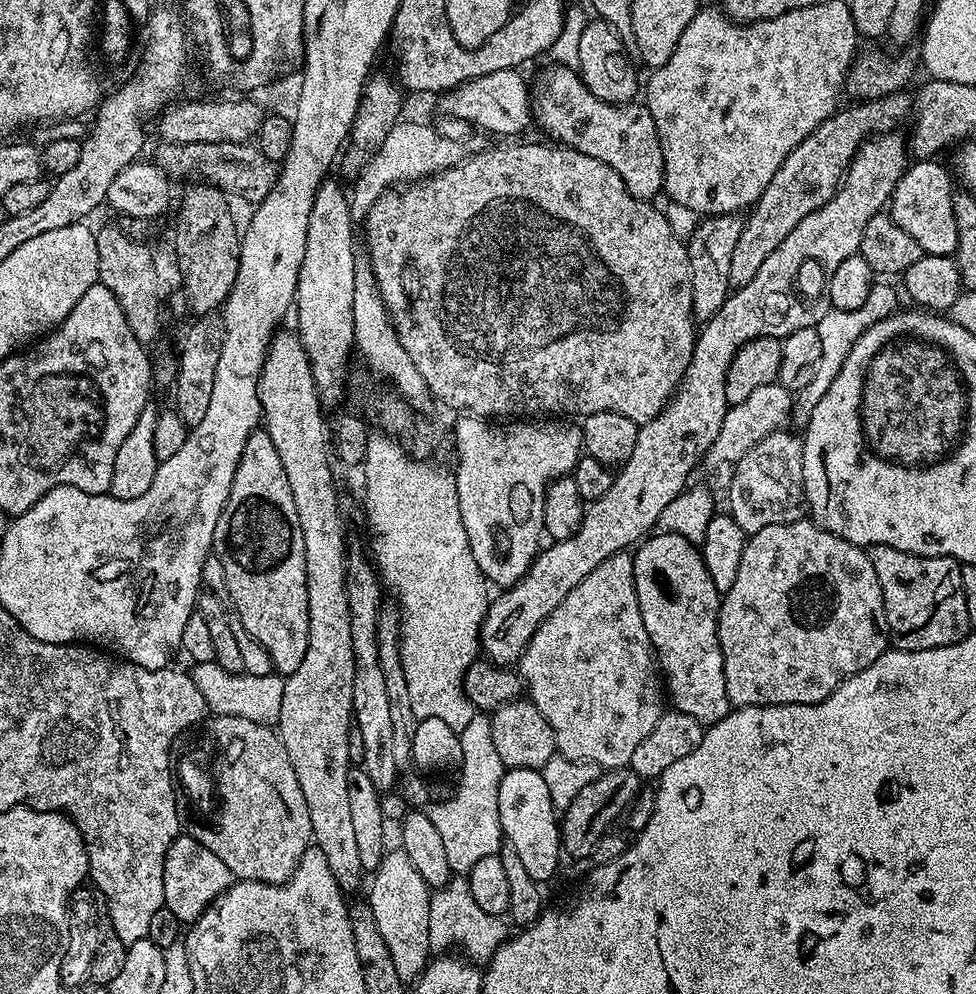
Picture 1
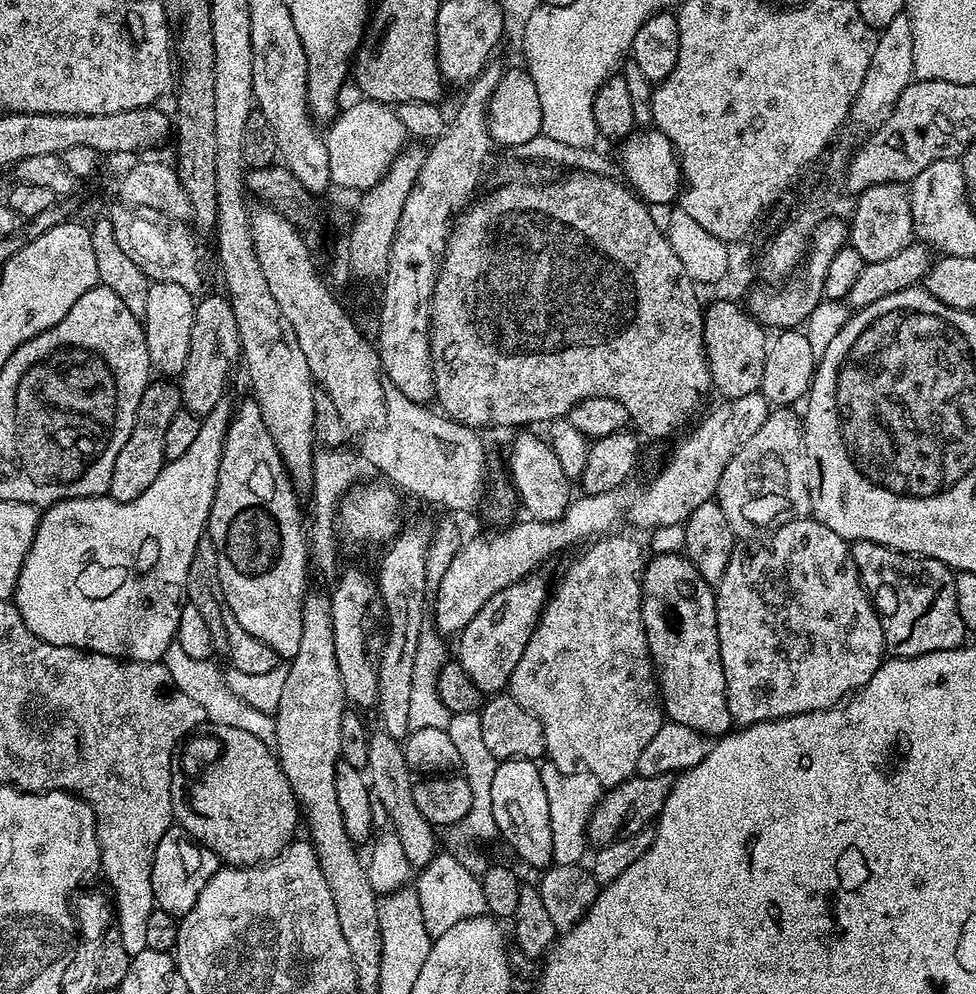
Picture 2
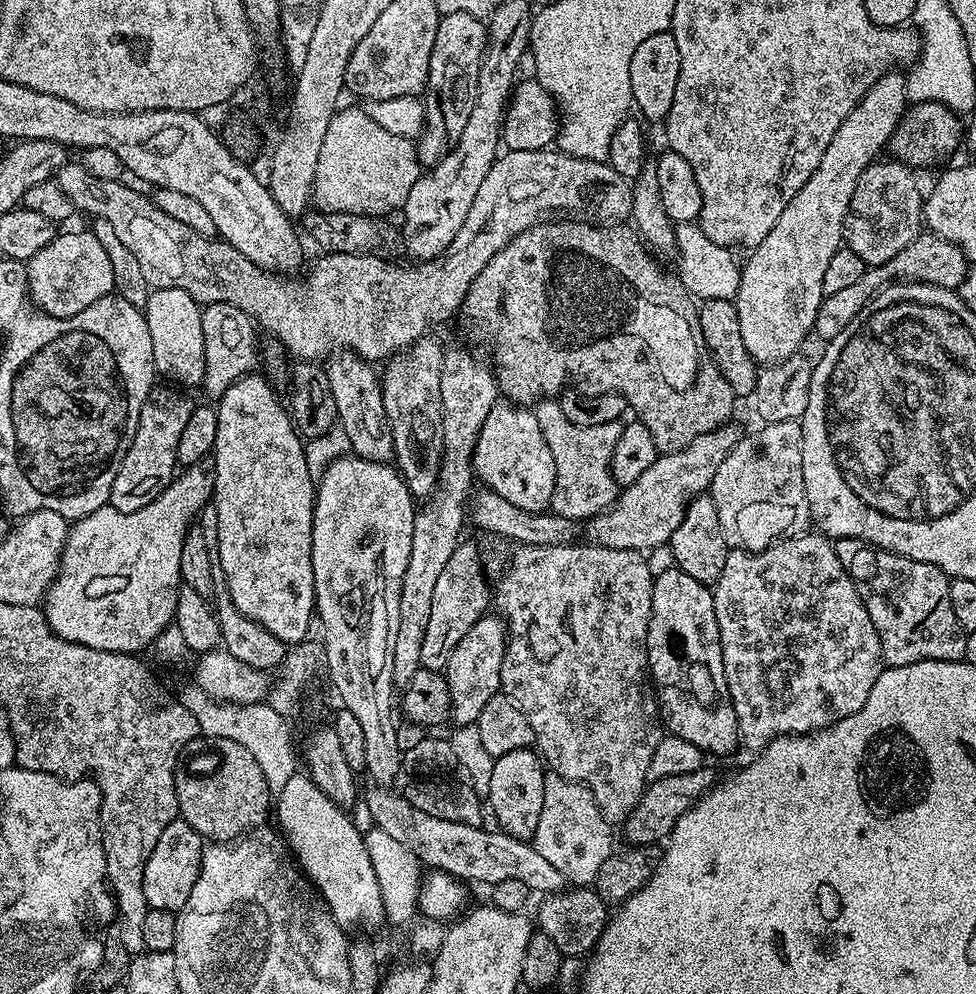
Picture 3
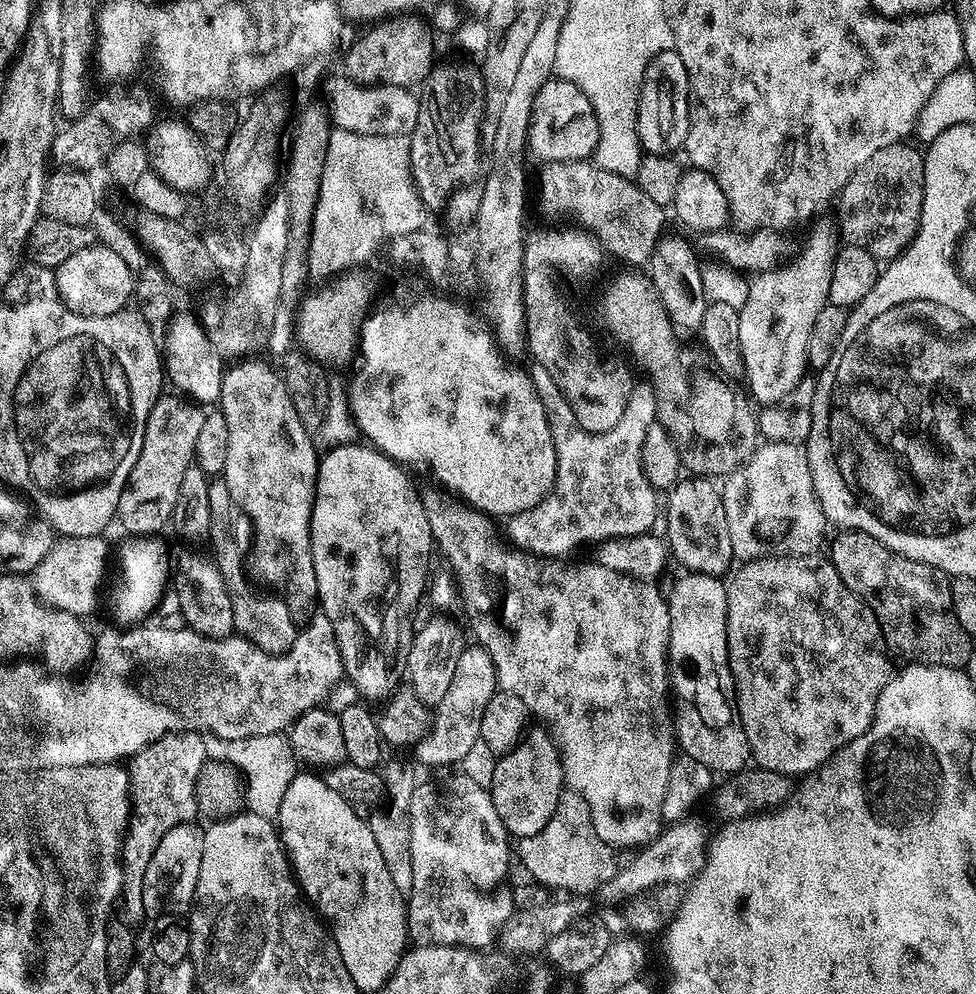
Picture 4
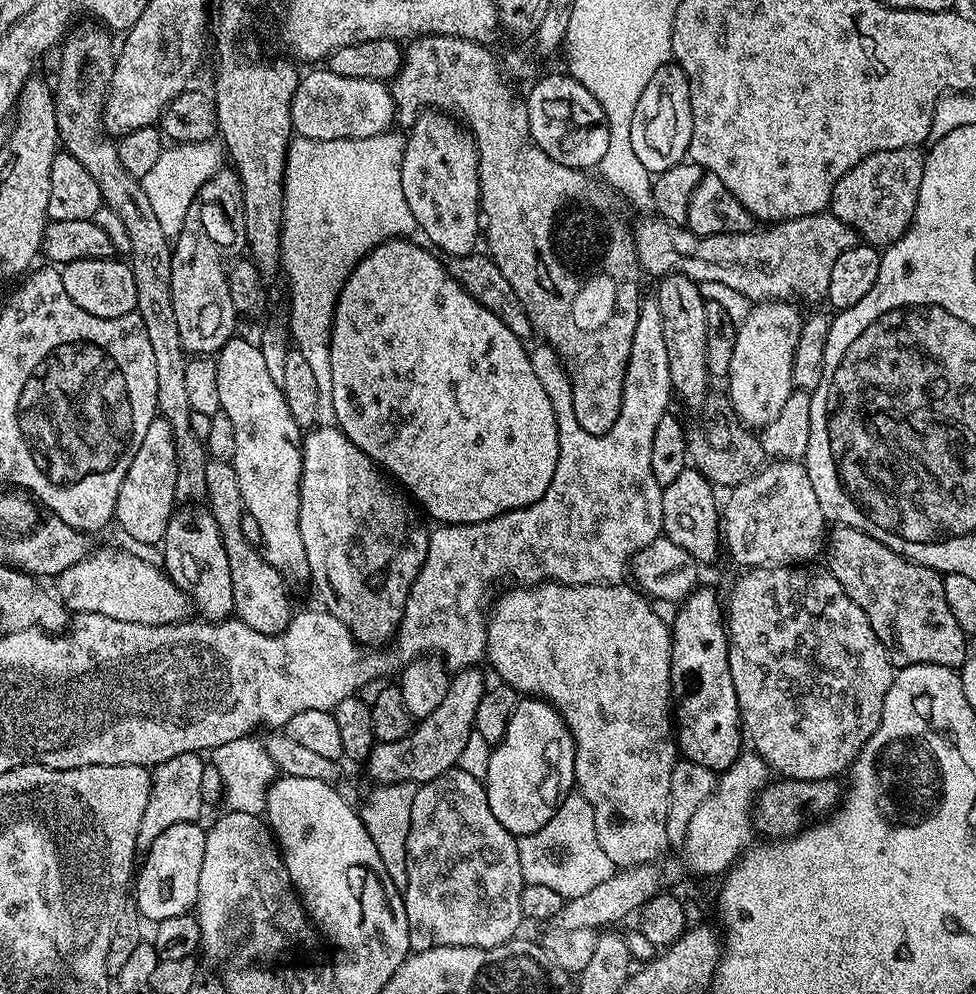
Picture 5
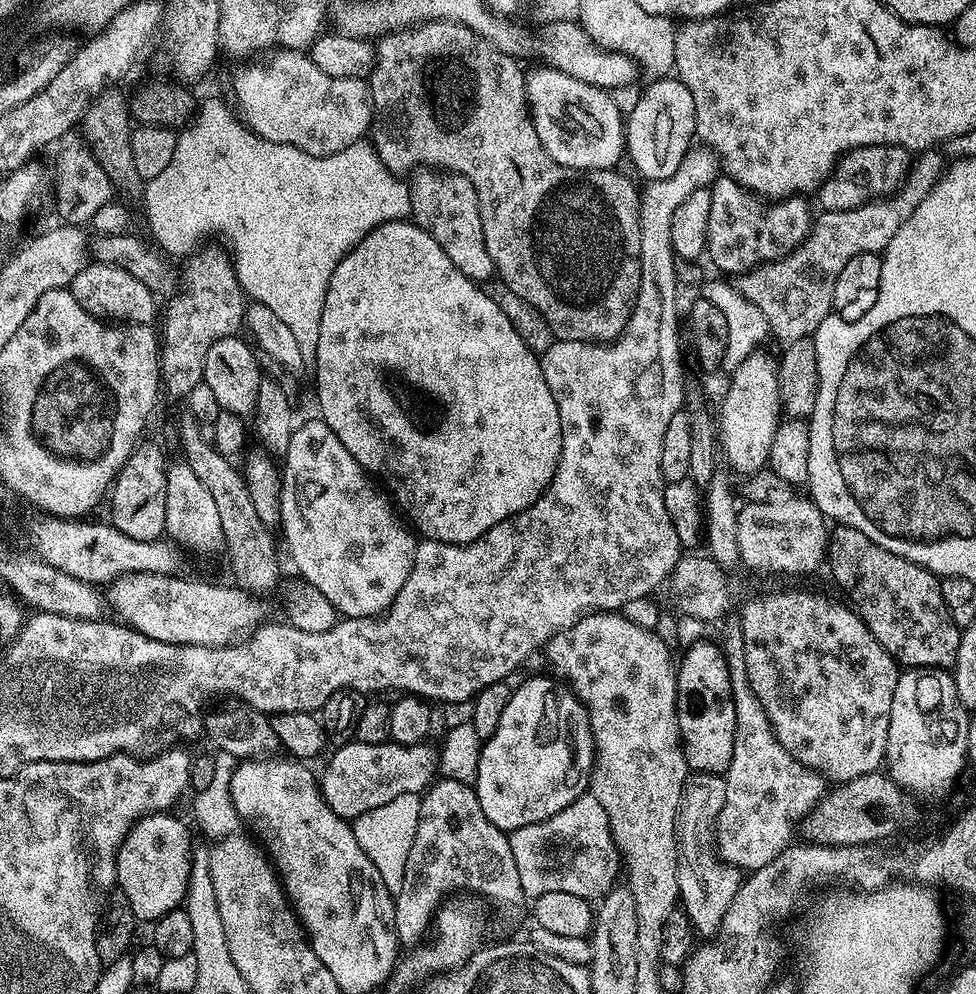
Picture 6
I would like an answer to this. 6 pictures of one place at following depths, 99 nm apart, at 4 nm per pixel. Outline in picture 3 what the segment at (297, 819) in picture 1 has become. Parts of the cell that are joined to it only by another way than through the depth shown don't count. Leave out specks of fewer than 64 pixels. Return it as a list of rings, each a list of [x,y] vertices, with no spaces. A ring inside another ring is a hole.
[[[231,741],[222,745],[224,765],[220,772],[208,780],[182,778],[176,781],[176,797],[180,807],[179,819],[204,837],[208,842],[232,842],[241,834],[255,830],[269,819],[274,804],[273,793],[268,791],[268,783],[262,774],[262,766],[254,762],[254,754],[246,746]]]

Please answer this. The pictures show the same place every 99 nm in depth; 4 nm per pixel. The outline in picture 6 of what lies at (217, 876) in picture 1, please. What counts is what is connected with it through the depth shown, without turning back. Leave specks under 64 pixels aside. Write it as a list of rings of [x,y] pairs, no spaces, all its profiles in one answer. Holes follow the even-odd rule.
[[[153,814],[141,818],[128,832],[116,855],[116,883],[119,891],[124,891],[123,899],[140,922],[144,920],[155,922],[162,914],[181,907],[188,895],[188,879],[194,857],[192,836],[188,833],[187,826],[178,817],[168,815],[172,814]]]

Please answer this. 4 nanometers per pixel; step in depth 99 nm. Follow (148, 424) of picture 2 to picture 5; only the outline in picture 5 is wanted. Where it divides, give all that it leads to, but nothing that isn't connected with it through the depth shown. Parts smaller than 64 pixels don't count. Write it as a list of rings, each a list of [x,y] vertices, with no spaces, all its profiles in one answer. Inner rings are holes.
[[[157,418],[146,429],[142,446],[138,446],[138,454],[134,454],[134,462],[130,462],[130,470],[126,470],[126,478],[122,478],[122,486],[118,490],[114,520],[124,527],[130,539],[140,544],[156,545],[163,541],[168,520],[178,504],[174,478],[178,478],[178,466],[174,463],[174,434],[170,430],[170,422]]]

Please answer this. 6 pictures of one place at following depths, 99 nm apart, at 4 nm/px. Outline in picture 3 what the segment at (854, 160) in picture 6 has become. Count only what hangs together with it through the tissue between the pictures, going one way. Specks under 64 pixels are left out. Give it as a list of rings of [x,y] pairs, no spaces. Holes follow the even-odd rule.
[[[895,158],[884,159],[877,159],[868,164],[866,170],[862,170],[862,178],[858,178],[858,186],[854,186],[854,194],[850,198],[848,217],[844,219],[843,243],[850,250],[854,250],[854,254],[858,254],[858,258],[862,258],[866,266],[890,262],[894,254],[900,253],[904,247],[910,246],[910,242],[914,242],[924,224],[924,196],[912,177],[913,169]]]

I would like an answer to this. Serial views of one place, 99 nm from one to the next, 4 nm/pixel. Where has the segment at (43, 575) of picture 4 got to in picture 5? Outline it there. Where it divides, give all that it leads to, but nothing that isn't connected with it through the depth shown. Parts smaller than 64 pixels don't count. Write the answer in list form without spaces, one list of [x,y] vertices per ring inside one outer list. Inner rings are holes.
[[[99,548],[55,577],[55,595],[69,613],[106,614],[106,618],[118,618],[118,622],[138,622],[146,626],[178,624],[189,619],[189,598],[185,592],[178,590],[178,586],[174,586],[167,572],[157,565],[156,569],[150,561],[132,552]]]

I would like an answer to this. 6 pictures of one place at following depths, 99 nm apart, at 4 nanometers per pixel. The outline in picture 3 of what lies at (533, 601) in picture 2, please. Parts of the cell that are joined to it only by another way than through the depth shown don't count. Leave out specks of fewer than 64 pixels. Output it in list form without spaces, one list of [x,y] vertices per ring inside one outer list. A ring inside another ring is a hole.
[[[485,614],[481,616],[470,630],[466,630],[462,642],[454,646],[454,654],[450,654],[446,679],[450,690],[450,702],[452,703],[453,725],[475,725],[478,714],[482,714],[486,702],[500,692],[500,675],[502,674],[502,658],[508,645],[506,624],[499,615]]]

